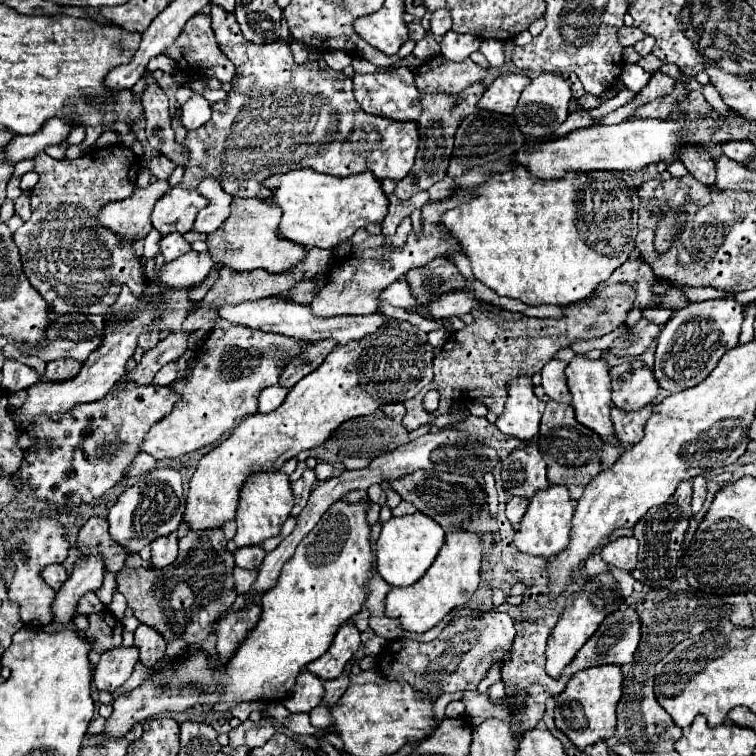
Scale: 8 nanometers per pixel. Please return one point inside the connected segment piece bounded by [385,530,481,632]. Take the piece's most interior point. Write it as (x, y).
(453, 578)

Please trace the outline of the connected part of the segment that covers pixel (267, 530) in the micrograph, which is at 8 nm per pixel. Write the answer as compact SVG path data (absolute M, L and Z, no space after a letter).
M267 472L267 474L253 474L243 490L241 490L241 498L239 498L239 508L237 508L237 532L233 542L241 548L241 546L261 546L267 538L273 538L281 532L283 522L287 520L287 516L291 514L293 508L293 490L291 490L291 482L289 476L283 472Z

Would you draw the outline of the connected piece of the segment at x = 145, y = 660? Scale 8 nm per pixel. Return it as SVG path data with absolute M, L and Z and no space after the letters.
M139 624L139 628L135 630L135 642L139 648L139 662L143 666L155 666L163 654L165 654L165 640L161 634L157 634L157 630L149 628L147 624Z

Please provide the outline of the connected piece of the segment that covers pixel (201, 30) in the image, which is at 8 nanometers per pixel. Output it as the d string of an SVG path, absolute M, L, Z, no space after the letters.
M199 12L197 16L193 16L193 20L189 20L185 24L179 39L173 46L169 46L165 50L165 54L173 59L180 66L181 70L185 70L191 78L209 78L209 76L213 76L213 78L219 78L221 82L229 82L233 78L233 74L235 74L233 62L221 52L221 48L217 46L215 38L213 38L211 16L209 14L201 14Z

